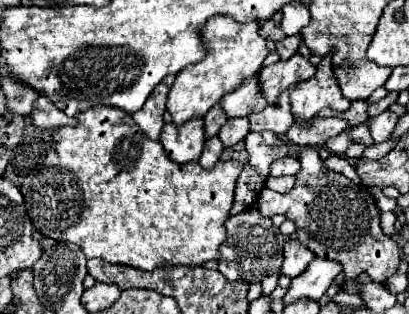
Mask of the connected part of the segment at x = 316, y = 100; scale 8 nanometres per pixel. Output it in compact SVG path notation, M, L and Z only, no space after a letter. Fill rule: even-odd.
M325 56L313 78L299 82L297 86L289 88L293 120L299 126L311 126L317 118L319 110L331 108L337 112L349 110L349 100L341 94L337 78L331 72L331 56Z

